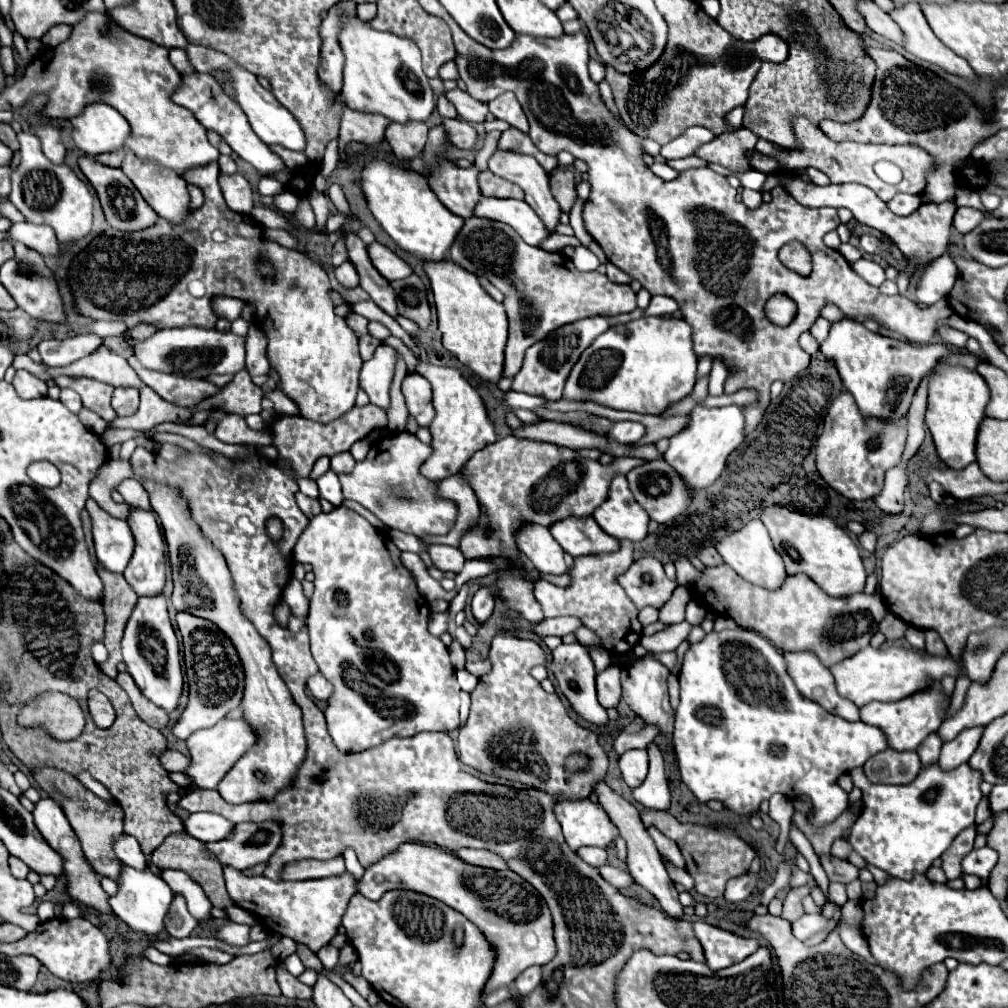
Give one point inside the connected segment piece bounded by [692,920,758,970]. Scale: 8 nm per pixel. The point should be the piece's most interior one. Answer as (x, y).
(721, 948)

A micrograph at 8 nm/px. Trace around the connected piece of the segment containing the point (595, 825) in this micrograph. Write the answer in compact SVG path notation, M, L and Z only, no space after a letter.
M564 800L554 804L554 816L562 826L566 844L572 850L582 846L606 848L618 838L618 830L610 818L592 800Z

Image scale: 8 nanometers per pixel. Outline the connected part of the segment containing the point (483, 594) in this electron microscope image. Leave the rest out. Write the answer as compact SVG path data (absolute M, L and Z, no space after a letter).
M484 586L472 598L472 614L480 624L484 624L490 618L492 608L494 608L494 592L490 586Z

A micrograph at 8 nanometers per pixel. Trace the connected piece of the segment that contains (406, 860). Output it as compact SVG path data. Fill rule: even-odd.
M402 844L392 856L384 856L380 862L366 868L358 886L368 900L380 900L388 890L414 890L428 894L474 922L498 952L486 992L498 986L510 986L528 966L544 966L556 954L552 916L544 898L534 886L510 870L496 872L474 868L472 864L462 864L462 860L436 846Z

